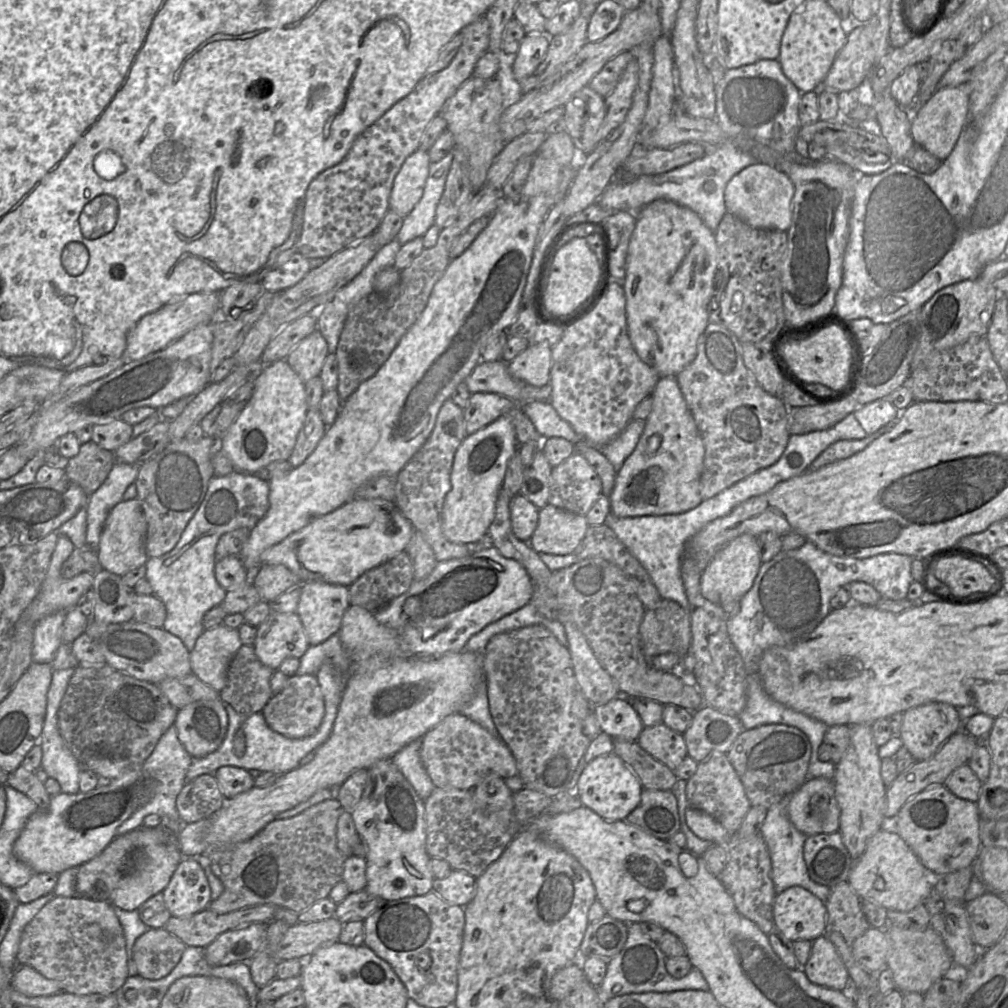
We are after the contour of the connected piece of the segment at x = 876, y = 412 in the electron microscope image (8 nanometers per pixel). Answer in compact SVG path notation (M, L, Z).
M882 398L864 405L853 412L855 418L868 435L895 420L899 416L898 410L889 398Z

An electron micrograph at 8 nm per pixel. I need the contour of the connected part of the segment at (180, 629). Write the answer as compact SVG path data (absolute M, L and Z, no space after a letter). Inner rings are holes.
M234 471L226 476L213 477L207 488L205 497L189 521L177 545L168 553L155 558L149 558L145 563L145 579L153 588L154 595L163 601L166 607L166 619L162 629L177 636L191 653L197 639L205 631L203 627L204 615L220 605L226 591L218 584L215 577L216 547L222 535L239 528L252 530L266 515L269 508L269 485L252 473Z

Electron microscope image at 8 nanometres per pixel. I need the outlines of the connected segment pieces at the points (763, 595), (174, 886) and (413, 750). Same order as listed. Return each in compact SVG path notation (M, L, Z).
M806 541L800 548L780 551L770 561L762 563L751 589L740 599L740 611L728 618L729 637L742 657L747 673L746 704L738 716L743 730L764 724L785 724L801 730L811 744L806 780L834 778L836 765L818 758L818 748L828 726L773 700L763 688L758 673L759 661L765 650L774 646L790 646L810 635L832 610L830 600L836 591L851 582L871 585L881 598L906 599L908 588L914 581L911 574L913 559L897 553L883 553L863 559L835 556Z
M195 858L181 860L162 894L172 917L197 914L211 902L208 879Z
M421 739L415 740L395 753L391 759L420 799L425 801L435 786L422 764L420 749Z

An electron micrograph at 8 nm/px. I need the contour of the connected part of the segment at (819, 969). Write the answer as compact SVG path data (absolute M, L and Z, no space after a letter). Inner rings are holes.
M825 935L812 942L809 958L801 968L808 980L816 985L847 992L851 987L847 969Z

